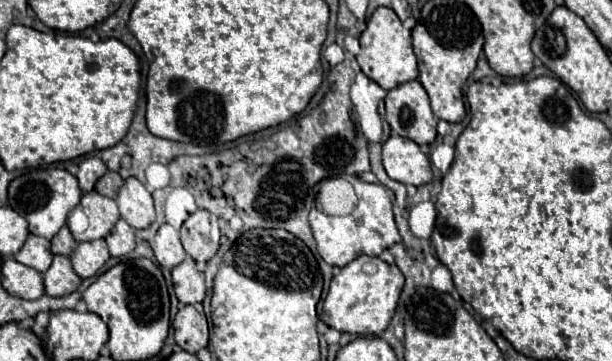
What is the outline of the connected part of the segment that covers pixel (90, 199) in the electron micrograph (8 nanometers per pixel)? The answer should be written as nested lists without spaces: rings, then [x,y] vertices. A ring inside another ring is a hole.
[[[95,190],[91,194],[83,194],[79,206],[89,218],[89,228],[83,234],[75,234],[75,240],[95,240],[95,238],[105,238],[109,230],[115,226],[119,220],[119,210],[115,200],[97,194]]]

